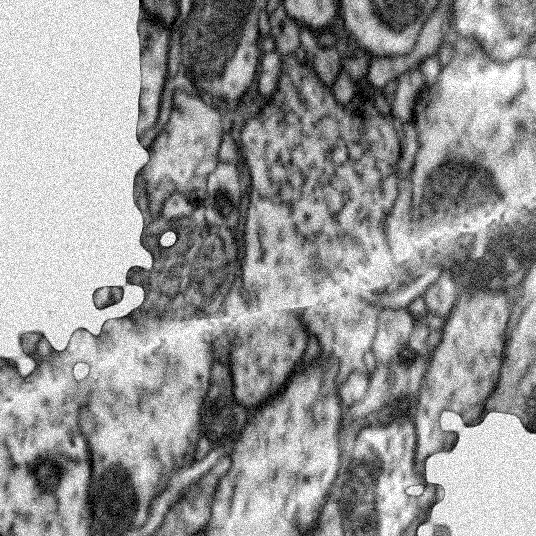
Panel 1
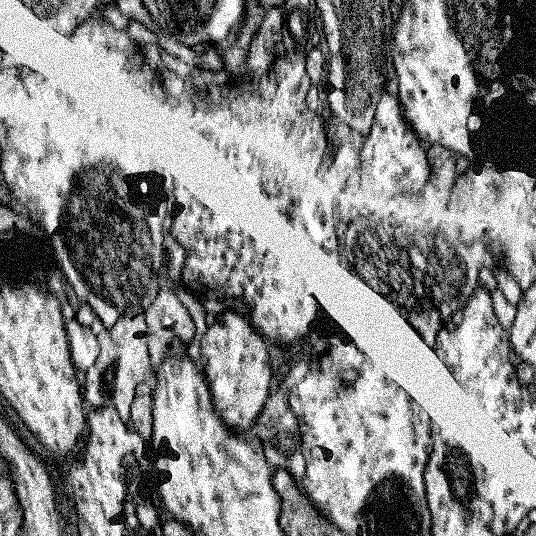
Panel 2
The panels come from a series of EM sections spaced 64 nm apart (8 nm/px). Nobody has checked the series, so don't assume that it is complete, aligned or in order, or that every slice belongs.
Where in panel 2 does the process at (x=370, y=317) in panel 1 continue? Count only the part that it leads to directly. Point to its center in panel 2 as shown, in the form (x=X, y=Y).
(x=167, y=317)

